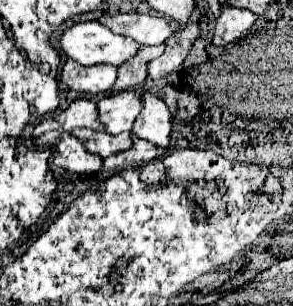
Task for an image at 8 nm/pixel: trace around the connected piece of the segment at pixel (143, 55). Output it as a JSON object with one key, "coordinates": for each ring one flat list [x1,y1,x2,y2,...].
{"coordinates":[[163,44,161,46,141,46,133,58,117,66,117,80,113,84,113,90,117,92,117,90,131,88,131,86,139,86,147,78,147,62,157,58,161,52,163,52]]}

